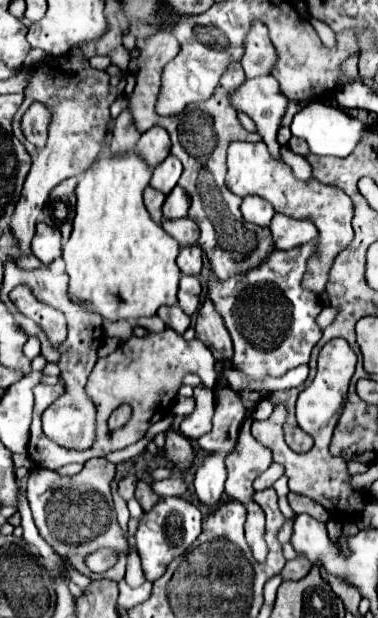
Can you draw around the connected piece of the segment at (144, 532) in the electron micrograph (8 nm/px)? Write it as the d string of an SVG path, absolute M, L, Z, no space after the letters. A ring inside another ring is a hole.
M179 496L159 498L155 508L143 514L135 538L137 538L139 556L143 562L143 572L149 582L155 582L157 578L161 578L167 570L167 564L175 556L183 554L197 540L197 536L201 534L201 522L203 522L203 516L199 508L187 498L179 498Z

